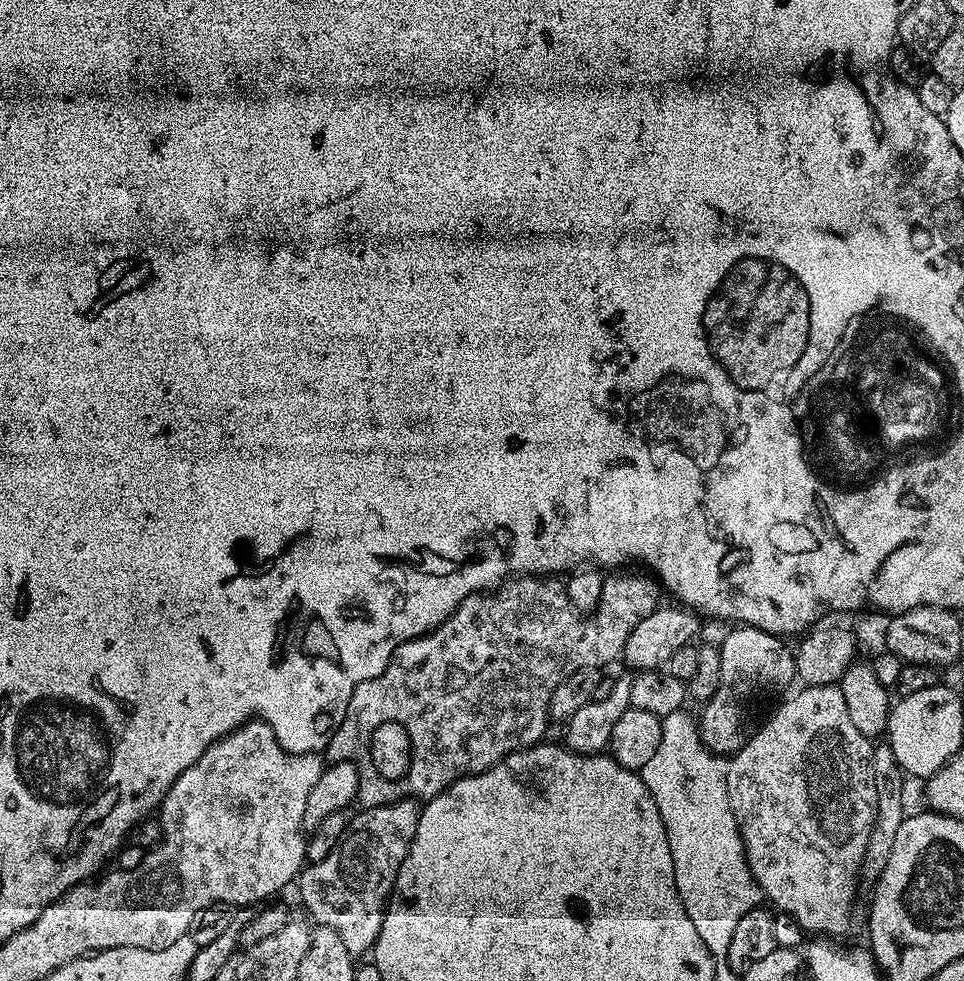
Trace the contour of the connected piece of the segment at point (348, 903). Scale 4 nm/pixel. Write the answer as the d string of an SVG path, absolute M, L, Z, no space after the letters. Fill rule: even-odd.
M409 798L357 811L338 846L322 862L305 867L298 877L300 900L307 915L316 919L317 925L337 931L354 958L367 957L376 945L396 875L418 830L420 810L421 805Z

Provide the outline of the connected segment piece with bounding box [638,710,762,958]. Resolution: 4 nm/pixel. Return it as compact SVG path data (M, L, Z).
M681 710L663 717L662 742L656 753L646 761L646 766L638 769L638 775L662 814L670 854L674 858L674 882L678 886L682 906L690 922L694 922L698 938L706 942L706 950L710 950L714 957L724 958L728 956L730 940L734 938L734 930L738 930L738 922L742 922L745 914L761 903L762 893L748 868L740 827L730 806L726 786L727 763L703 744L697 717L687 716L686 713Z

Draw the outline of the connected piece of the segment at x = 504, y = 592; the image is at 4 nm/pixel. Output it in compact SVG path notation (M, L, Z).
M620 570L605 579L593 616L579 616L575 606L568 601L567 587L556 581L559 579L544 576L525 574L509 579L495 590L467 596L448 619L427 636L398 646L386 670L354 690L346 714L356 706L374 708L374 696L402 696L406 698L404 702L416 704L404 704L400 710L414 708L418 712L428 712L430 722L444 722L444 789L463 776L485 772L510 753L541 743L545 739L544 731L550 725L550 694L554 694L558 682L583 668L603 669L611 660L619 661L634 626L656 611L661 603L661 585L651 575L639 576L628 571L632 570Z

